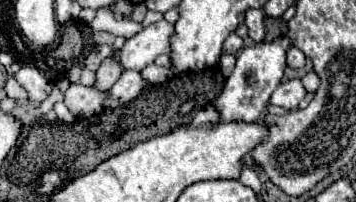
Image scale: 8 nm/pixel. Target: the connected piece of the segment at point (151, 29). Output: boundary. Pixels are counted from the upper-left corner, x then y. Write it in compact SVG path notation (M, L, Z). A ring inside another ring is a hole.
M157 21L137 35L125 39L123 47L117 53L121 69L141 71L151 65L157 55L169 53L169 37L173 33L173 25L167 21Z

